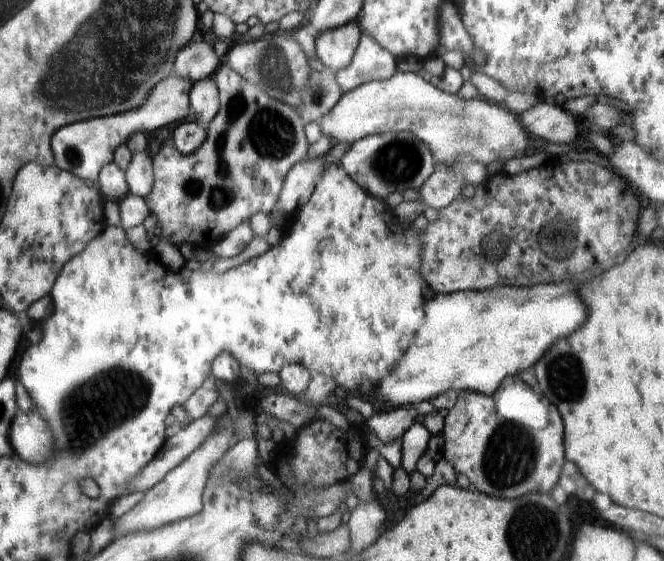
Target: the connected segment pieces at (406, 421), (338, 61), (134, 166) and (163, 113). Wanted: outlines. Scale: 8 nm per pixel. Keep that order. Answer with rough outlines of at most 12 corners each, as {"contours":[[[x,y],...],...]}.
{"contours":[[[415,405],[374,412],[366,426],[384,441],[420,417]],[[357,20],[314,32],[315,56],[346,68],[361,39]],[[133,154],[125,170],[130,194],[146,199],[153,189],[152,159]],[[172,75],[137,109],[62,127],[54,165],[98,180],[135,132],[192,118],[193,83]]]}

